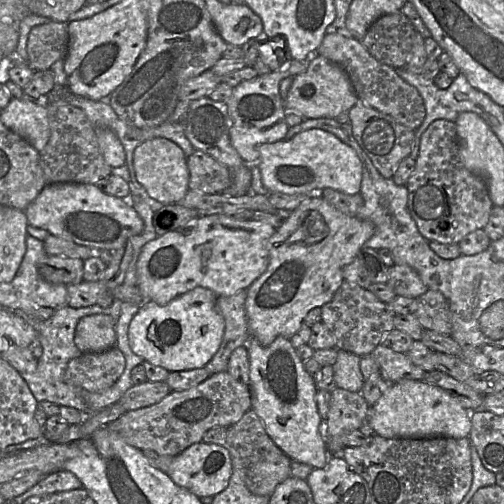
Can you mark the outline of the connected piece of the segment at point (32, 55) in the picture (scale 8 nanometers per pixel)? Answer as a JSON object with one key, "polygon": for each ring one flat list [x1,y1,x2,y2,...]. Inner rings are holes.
{"polygon":[[49,21,33,27,27,43,29,67,48,70,58,59,65,59,68,46,68,21]]}

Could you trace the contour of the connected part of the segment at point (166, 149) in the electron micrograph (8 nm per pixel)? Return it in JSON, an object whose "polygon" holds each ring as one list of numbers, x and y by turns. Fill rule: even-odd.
{"polygon":[[153,138,136,147,133,163,138,182,148,195,164,204,178,204,189,191,189,170,187,157,182,149,166,138]]}

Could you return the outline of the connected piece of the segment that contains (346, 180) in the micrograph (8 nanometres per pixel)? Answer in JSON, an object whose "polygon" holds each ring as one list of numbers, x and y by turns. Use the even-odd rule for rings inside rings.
{"polygon":[[309,129,291,139,259,146,260,159,258,164,262,181,268,192,281,192,285,194,319,194,325,188,333,188,346,194,360,192,363,170,362,163,355,150,342,142,334,134,322,129]]}

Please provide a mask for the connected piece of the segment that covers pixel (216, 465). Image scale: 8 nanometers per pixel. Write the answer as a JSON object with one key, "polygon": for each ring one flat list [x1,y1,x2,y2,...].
{"polygon":[[198,442,180,454,169,457,162,456,153,450,141,450,150,464,162,470,180,487,188,490,199,498,212,496,224,491,228,485,232,473,234,472,230,453,225,446]]}

